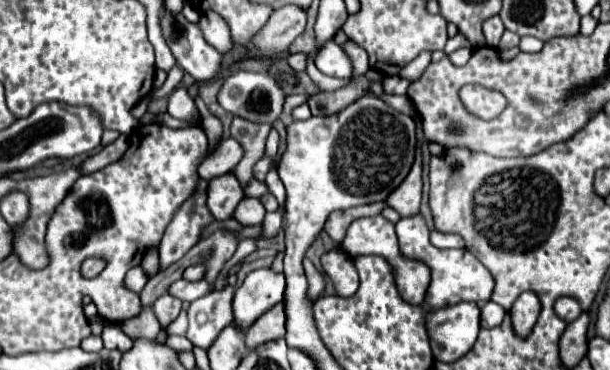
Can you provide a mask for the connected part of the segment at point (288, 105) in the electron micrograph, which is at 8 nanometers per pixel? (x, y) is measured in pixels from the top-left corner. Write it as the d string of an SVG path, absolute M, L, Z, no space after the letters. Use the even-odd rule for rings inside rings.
M297 94L287 96L283 106L283 112L288 114L290 110L293 110L293 108L303 103L306 103L309 97L310 96L308 94Z

